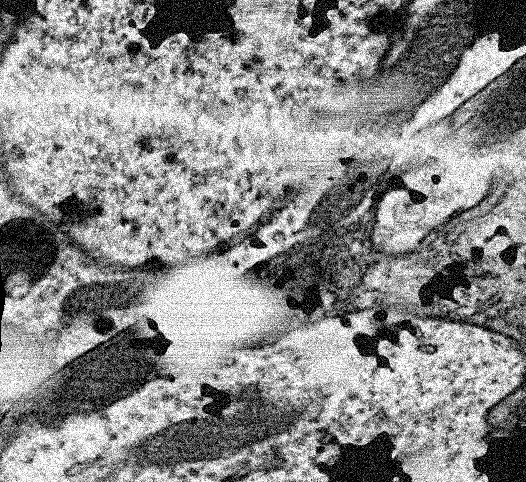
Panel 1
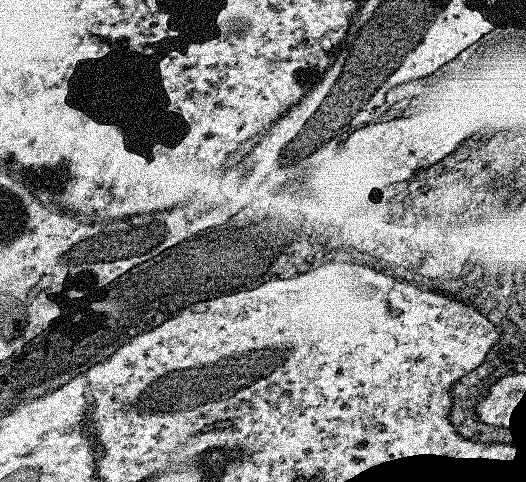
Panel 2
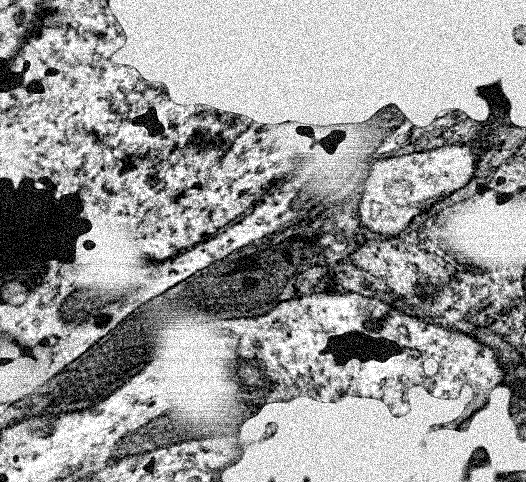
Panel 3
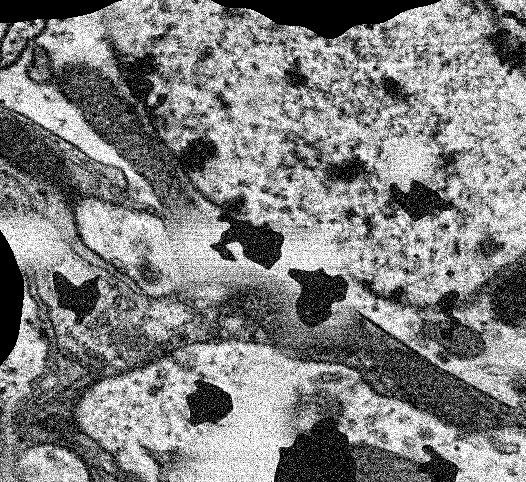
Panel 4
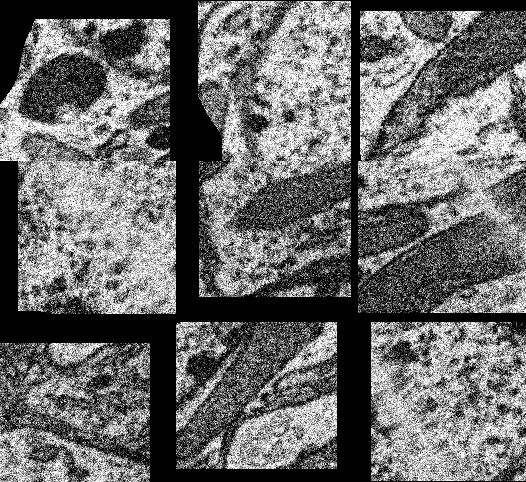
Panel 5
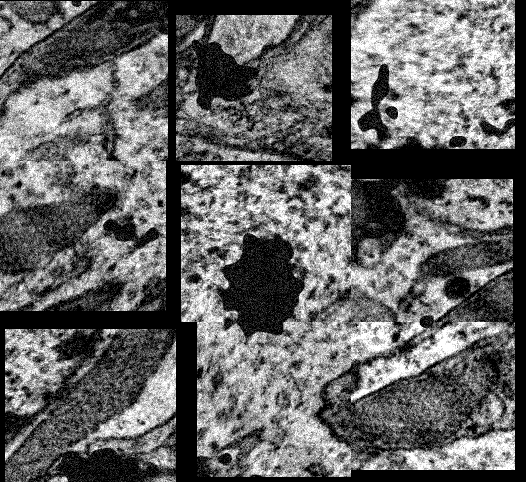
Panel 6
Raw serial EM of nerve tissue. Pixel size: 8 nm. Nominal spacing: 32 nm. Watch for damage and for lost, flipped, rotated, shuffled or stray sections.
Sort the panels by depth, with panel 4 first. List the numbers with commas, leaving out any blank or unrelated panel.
4, 3, 1, 6, 5, 2

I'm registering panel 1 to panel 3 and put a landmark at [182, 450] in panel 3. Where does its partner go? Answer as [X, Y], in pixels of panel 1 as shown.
[173, 473]

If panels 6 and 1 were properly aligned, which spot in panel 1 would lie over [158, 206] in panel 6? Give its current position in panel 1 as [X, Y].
[360, 414]

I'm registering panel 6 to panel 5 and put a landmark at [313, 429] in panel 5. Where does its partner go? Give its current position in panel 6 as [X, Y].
[274, 23]

